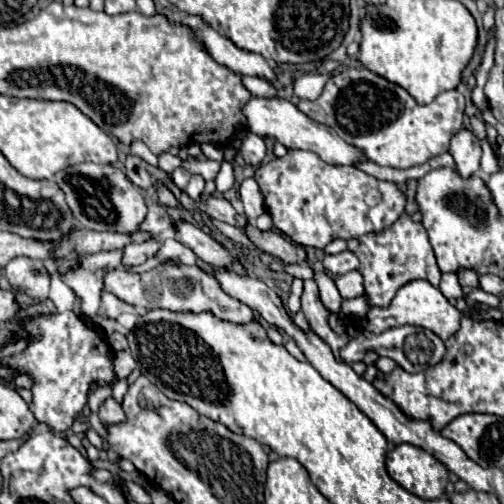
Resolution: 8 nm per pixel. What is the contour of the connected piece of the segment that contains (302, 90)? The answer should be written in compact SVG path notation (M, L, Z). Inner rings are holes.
M312 73L300 75L294 79L294 93L302 99L316 99L322 93L328 77L330 75L312 75Z

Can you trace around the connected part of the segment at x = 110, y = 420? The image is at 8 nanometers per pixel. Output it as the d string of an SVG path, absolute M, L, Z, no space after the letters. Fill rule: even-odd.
M108 399L100 411L98 411L98 417L104 425L118 425L118 423L124 423L126 421L126 415L122 411L122 407L114 401L114 399Z

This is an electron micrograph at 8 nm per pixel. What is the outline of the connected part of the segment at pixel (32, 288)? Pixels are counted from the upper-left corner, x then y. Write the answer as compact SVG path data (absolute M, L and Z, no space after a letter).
M16 257L4 267L4 275L8 277L12 289L22 291L36 301L42 301L48 297L50 277L48 273L36 273L36 269L44 269L44 263L30 257Z

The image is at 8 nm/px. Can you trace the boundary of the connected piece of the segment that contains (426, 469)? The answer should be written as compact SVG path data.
M400 443L386 455L388 475L422 499L438 499L448 485L448 469L420 447Z

